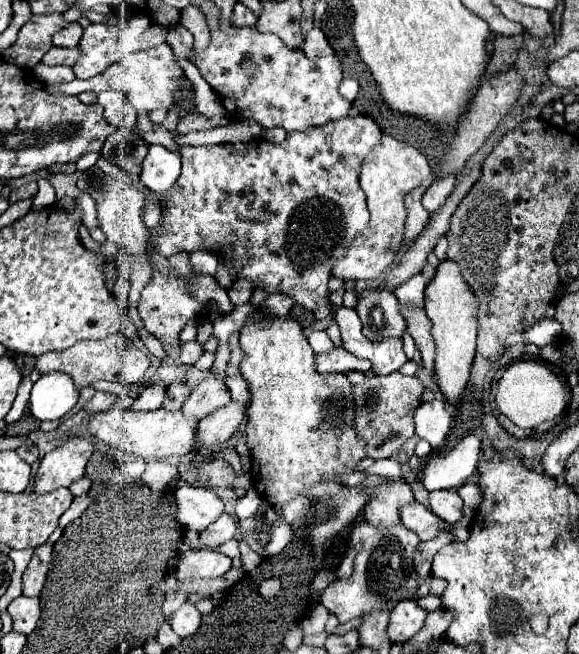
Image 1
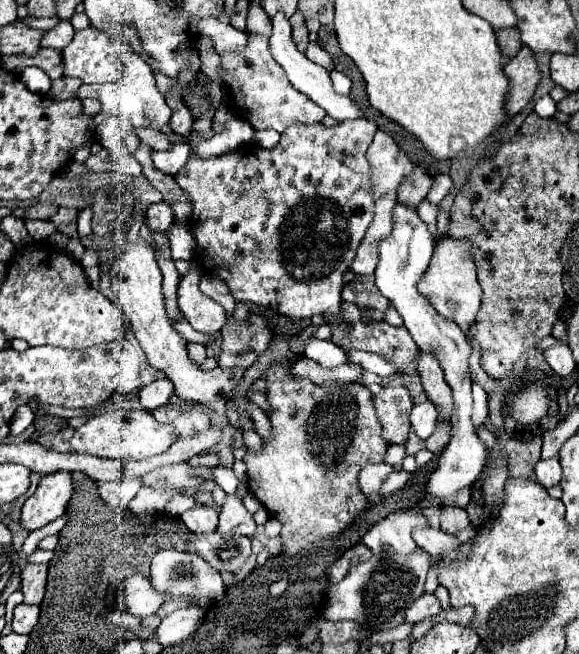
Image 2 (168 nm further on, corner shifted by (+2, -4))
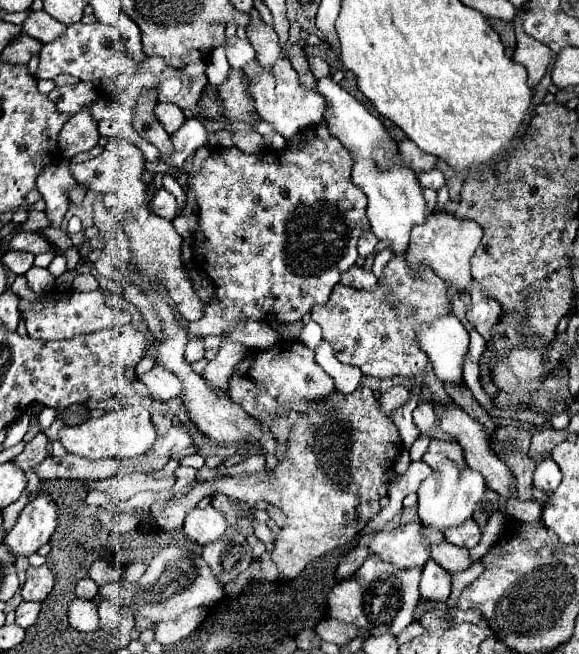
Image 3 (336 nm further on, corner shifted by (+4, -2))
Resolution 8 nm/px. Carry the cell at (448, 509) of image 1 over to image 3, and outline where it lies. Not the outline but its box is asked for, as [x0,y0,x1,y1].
[444,519,480,549]

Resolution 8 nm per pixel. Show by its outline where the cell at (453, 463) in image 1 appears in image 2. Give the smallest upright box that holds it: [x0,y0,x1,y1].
[472,385,488,427]

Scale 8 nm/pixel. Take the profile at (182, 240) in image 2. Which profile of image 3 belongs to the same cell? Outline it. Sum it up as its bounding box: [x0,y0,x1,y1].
[164,173,186,213]

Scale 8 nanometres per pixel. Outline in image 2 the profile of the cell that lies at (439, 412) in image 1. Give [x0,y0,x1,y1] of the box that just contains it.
[410,401,438,439]

